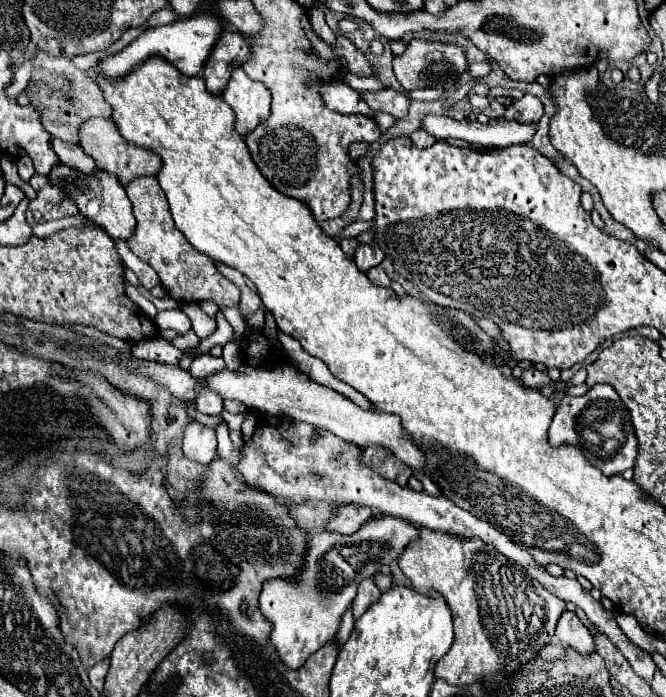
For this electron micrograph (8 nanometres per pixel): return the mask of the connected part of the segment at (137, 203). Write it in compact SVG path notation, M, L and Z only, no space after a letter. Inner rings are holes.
M137 177L127 187L127 197L133 203L133 215L137 219L135 231L131 239L127 239L127 247L145 263L149 263L167 291L171 299L175 299L181 305L189 303L201 303L201 301L215 301L219 309L237 307L239 303L239 289L227 281L213 265L213 259L207 255L195 251L191 243L187 243L185 235L175 227L167 199L163 195L163 189L159 187L155 177Z

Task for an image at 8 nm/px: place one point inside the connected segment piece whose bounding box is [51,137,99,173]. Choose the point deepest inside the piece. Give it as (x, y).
(69, 153)

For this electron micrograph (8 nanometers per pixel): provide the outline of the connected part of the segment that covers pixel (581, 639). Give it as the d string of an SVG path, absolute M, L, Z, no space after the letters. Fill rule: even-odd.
M565 611L557 623L555 635L565 643L571 645L579 655L589 657L591 653L595 653L595 641L593 641L593 633L579 621L579 617L571 611Z

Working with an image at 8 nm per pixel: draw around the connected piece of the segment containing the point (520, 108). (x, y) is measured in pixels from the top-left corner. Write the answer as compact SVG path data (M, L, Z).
M523 95L515 99L503 113L503 119L517 121L517 123L537 123L543 117L543 105L533 95Z

